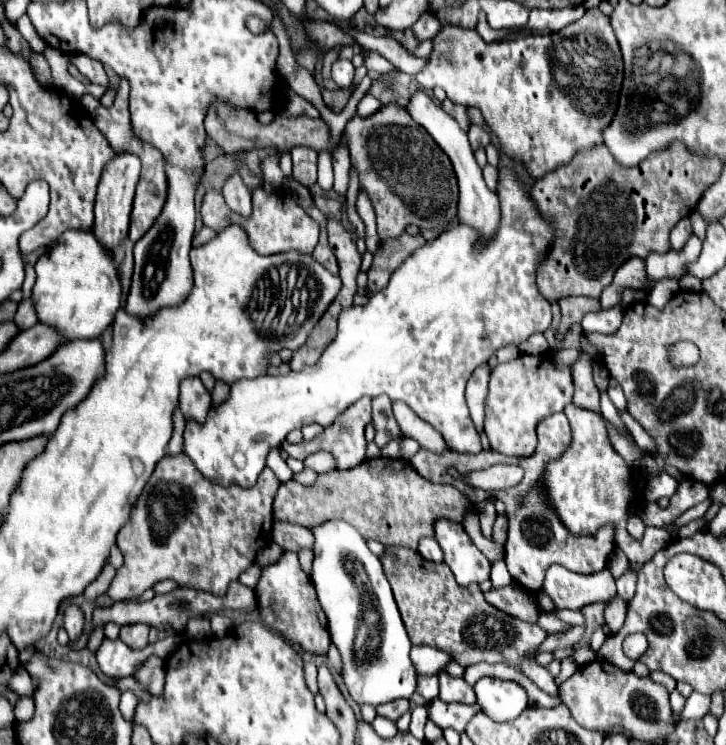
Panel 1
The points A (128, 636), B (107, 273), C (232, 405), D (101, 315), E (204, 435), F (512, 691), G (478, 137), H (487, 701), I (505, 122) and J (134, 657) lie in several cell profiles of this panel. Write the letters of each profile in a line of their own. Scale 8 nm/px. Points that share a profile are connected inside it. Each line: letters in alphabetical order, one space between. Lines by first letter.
A
B D
C E
F H
G
I
J

